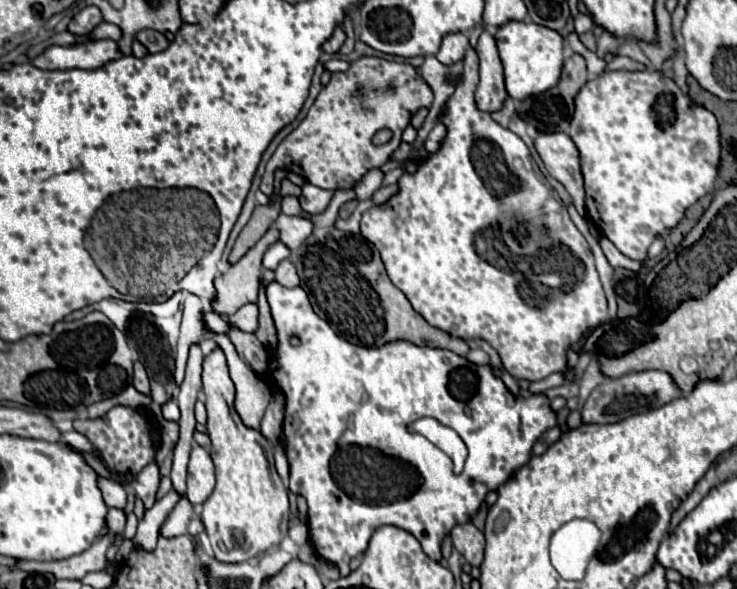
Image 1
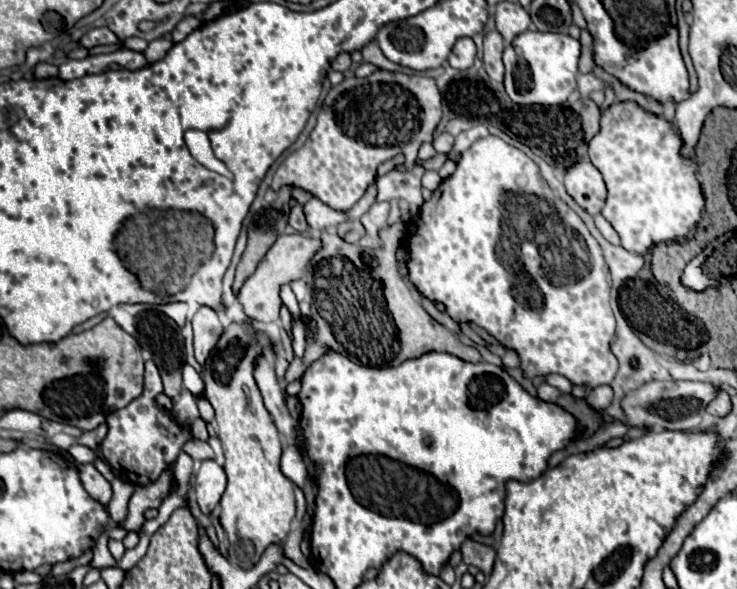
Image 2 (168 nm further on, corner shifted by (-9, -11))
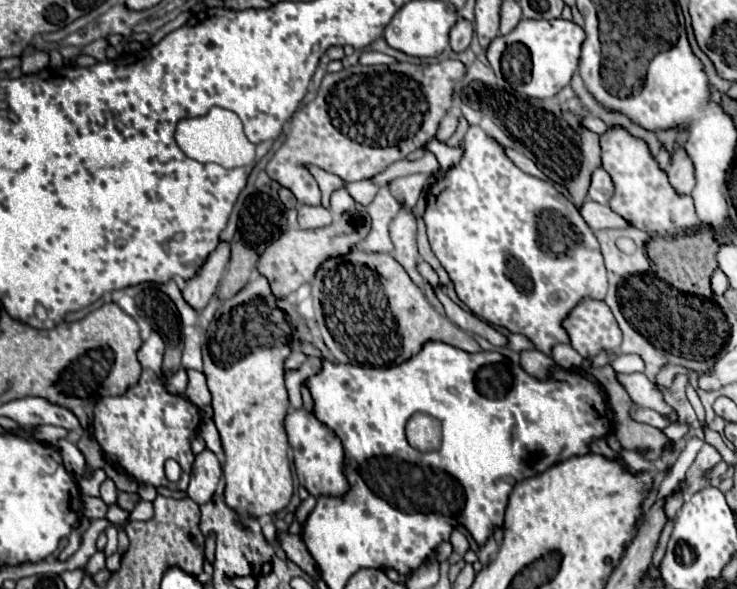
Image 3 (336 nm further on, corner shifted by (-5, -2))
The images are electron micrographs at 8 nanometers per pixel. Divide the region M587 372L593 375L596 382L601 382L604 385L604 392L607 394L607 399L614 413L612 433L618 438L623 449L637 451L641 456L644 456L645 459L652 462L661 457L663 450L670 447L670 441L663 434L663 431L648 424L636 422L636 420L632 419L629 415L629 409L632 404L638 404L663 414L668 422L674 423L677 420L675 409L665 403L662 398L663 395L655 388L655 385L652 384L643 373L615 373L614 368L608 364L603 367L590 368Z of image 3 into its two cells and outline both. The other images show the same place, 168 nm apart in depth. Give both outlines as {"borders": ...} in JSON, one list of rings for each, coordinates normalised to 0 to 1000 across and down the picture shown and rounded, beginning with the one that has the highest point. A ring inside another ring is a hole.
{"borders":[[[[829,620],[801,625],[809,649],[820,654],[820,666],[833,705],[832,733],[845,762],[864,766],[875,779],[887,784],[897,776],[900,764],[909,759],[908,745],[900,732],[879,720],[863,716],[853,705],[859,686],[852,667],[836,649],[834,630]]],[[[834,633],[836,649],[852,667],[859,686],[886,694],[900,703],[906,716],[919,713],[916,694],[910,693],[900,679],[900,671],[889,659],[872,633]]]]}

